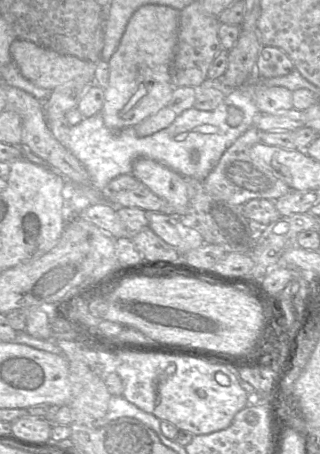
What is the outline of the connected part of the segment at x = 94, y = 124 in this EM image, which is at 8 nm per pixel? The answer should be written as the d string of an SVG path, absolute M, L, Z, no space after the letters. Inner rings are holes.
M243 85L228 90L224 101L215 110L202 111L192 107L177 116L167 128L145 137L137 136L135 127L113 130L107 128L100 112L84 118L80 123L71 126L67 149L85 166L90 176L90 185L66 181L68 221L92 204L107 202L108 193L116 193L108 190L108 183L120 175L131 174L133 162L139 157L152 159L184 177L204 180L225 150L253 126L259 114L262 113L249 96L247 85ZM230 107L238 108L243 113L242 122L235 127L227 123Z

